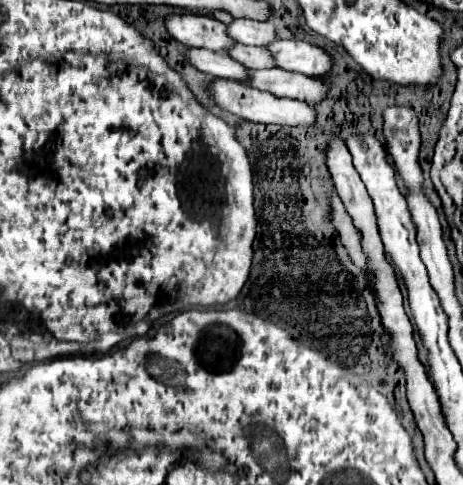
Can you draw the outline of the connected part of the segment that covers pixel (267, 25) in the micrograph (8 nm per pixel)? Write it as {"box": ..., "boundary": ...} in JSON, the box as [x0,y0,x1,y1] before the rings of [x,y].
{"box":[229,18,277,46],"boundary":[[[239,18],[229,24],[229,30],[235,42],[249,46],[267,46],[277,40],[277,30],[271,22],[255,22],[255,20]]]}

